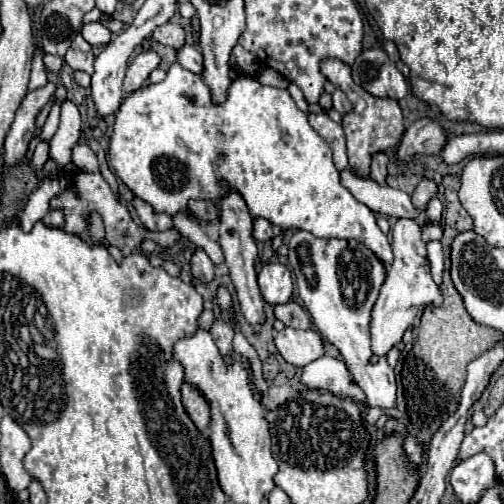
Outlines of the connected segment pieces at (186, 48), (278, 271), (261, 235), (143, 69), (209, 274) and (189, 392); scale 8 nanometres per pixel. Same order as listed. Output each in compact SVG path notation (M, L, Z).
M183 44L183 46L177 50L177 62L179 62L183 68L195 72L195 74L201 74L201 62L203 62L203 58L201 58L201 52L199 52L197 48L193 48L193 46L189 46L189 44Z
M281 262L265 264L261 272L257 274L257 280L259 280L259 288L261 288L265 302L275 306L275 304L285 304L291 300L293 280L285 264Z
M257 218L255 224L253 224L253 238L259 240L259 242L267 242L267 240L273 240L275 236L281 236L281 228L271 224L269 220L263 220L263 218Z
M143 50L143 52L139 52L139 54L131 60L131 64L129 64L129 68L127 68L127 74L125 74L125 80L123 80L123 92L129 94L129 92L141 88L141 86L147 82L149 74L151 74L159 64L161 64L161 56L159 56L157 52L153 52L153 50Z
M197 250L193 254L193 258L191 258L191 272L203 284L213 282L213 278L215 278L215 266L213 266L213 262L209 260L209 256L203 250Z
M183 384L181 386L181 402L185 406L185 412L197 426L197 430L201 430L203 434L209 436L209 406L207 406L205 398L201 398L201 394L197 394L197 390L193 390L193 386Z

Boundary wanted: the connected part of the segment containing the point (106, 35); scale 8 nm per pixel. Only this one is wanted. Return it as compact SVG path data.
M99 20L97 22L85 22L81 26L81 36L91 44L91 46L103 46L105 42L111 40L111 32L107 26L103 26Z

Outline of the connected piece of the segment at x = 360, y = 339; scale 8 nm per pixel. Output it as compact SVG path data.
M295 232L289 240L289 264L295 272L299 296L313 318L323 340L335 346L353 380L363 388L369 406L393 408L395 406L395 374L385 356L373 362L371 350L371 312L377 302L379 290L385 282L385 264L367 246L357 240L317 238L311 232Z

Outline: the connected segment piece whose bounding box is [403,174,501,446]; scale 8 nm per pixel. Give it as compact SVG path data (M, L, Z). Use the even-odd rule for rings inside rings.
M443 176L441 186L445 190L445 214L443 214L443 238L441 243L445 252L445 270L443 282L441 282L441 292L443 292L443 306L427 306L421 324L419 324L419 334L413 344L413 354L417 358L417 370L407 370L403 372L403 390L405 390L405 404L407 404L407 416L409 422L405 426L405 434L411 434L421 446L427 446L427 442L433 438L433 434L441 428L441 424L455 414L459 406L459 396L461 388L465 384L465 368L467 364L481 356L493 342L501 340L501 334L489 326L477 324L469 312L463 306L461 294L455 290L450 277L450 253L451 244L457 236L457 226L463 226L463 230L473 228L473 220L461 206L457 192L459 192L459 176Z

